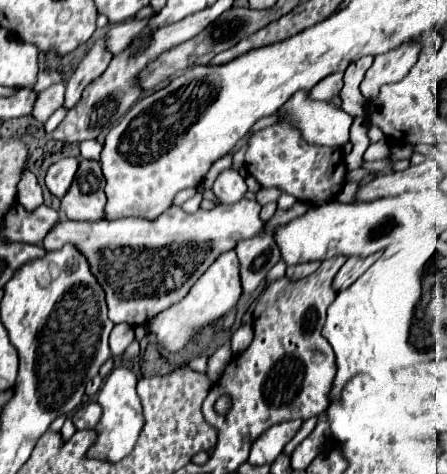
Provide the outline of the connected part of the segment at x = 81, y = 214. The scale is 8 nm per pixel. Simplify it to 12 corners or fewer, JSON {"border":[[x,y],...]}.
{"border":[[80,158],[62,212],[70,220],[104,218],[104,174]]}

